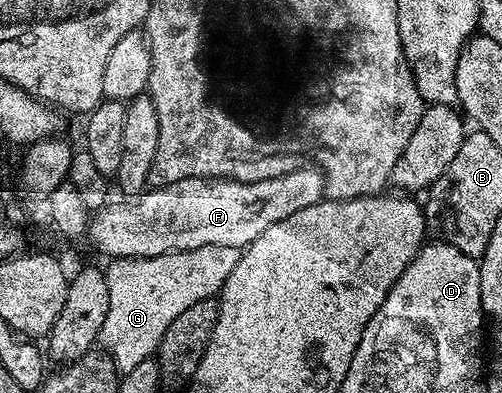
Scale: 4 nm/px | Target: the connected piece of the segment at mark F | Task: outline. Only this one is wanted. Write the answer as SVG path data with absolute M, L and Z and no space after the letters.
M305 165L309 167L297 167L294 171L289 171L286 175L277 175L266 177L263 179L256 179L254 183L243 183L235 179L180 179L174 183L169 183L166 187L153 187L146 190L144 193L138 194L132 201L125 201L129 203L113 203L100 208L96 212L97 215L88 220L87 238L102 251L103 254L109 255L113 259L154 259L160 255L169 255L173 251L190 251L191 249L199 249L203 245L223 245L224 247L236 247L244 249L249 244L255 241L255 237L259 237L259 233L263 233L263 229L271 229L271 225L275 225L279 221L283 221L291 213L295 213L299 209L307 209L307 205L315 205L322 202L325 195L325 177L320 170L313 165Z

